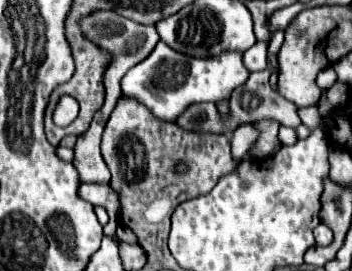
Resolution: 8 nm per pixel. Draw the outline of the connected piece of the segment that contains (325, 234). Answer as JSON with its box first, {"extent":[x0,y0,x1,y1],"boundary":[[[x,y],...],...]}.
{"extent":[313,223,333,245],"boundary":[[[319,223],[313,233],[315,233],[317,245],[329,245],[333,241],[333,231],[327,225],[323,225],[323,223]]]}

